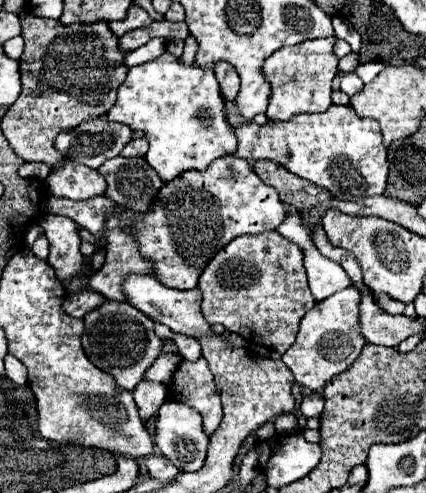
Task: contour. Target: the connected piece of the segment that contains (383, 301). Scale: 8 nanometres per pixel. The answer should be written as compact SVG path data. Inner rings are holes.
M375 293L374 300L380 304L387 314L403 314L403 310L405 310L405 306L403 306L403 304L399 304L397 300L393 300L393 298L391 298L391 296L387 296L387 294L380 297Z

